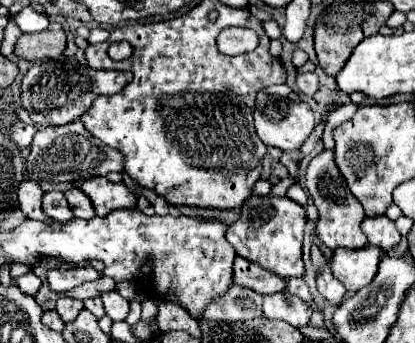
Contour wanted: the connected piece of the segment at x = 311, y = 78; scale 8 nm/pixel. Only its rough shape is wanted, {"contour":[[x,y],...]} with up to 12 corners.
{"contour":[[314,71],[298,73],[296,85],[304,95],[312,97],[318,89]]}

